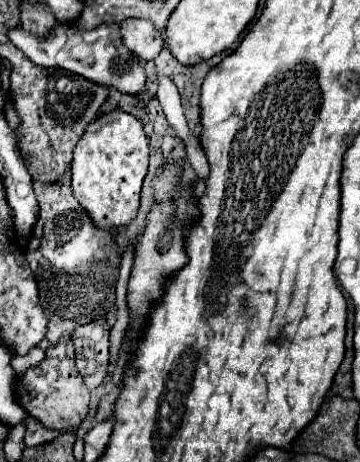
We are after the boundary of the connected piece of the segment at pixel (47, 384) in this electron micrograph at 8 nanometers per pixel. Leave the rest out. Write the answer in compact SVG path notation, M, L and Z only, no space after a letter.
M59 342L57 346L47 350L47 358L27 370L23 378L17 380L17 400L29 412L29 416L37 418L45 428L65 428L79 426L89 412L89 398L85 396L85 382L75 366L75 349L73 342Z

